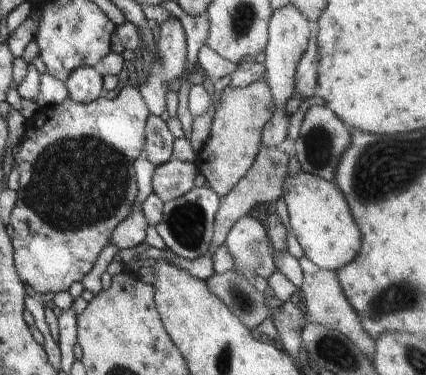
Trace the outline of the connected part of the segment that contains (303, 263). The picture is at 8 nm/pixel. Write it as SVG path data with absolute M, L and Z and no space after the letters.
M300 257L297 260L303 270L303 290L306 294L307 311L305 321L319 324L330 330L338 331L346 335L356 347L358 347L368 358L373 358L375 353L375 341L362 328L362 321L344 296L342 287L337 279L337 273L333 270L322 270L317 267L308 257Z

